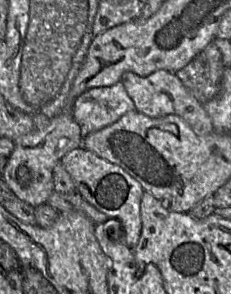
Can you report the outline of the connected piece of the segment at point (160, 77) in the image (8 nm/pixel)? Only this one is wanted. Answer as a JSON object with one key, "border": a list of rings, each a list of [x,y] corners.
{"border":[[[157,70],[148,76],[140,76],[133,72],[124,72],[121,82],[133,100],[136,110],[150,117],[177,115],[193,129],[197,135],[208,135],[214,131],[211,117],[199,102],[184,86],[175,72]]]}

